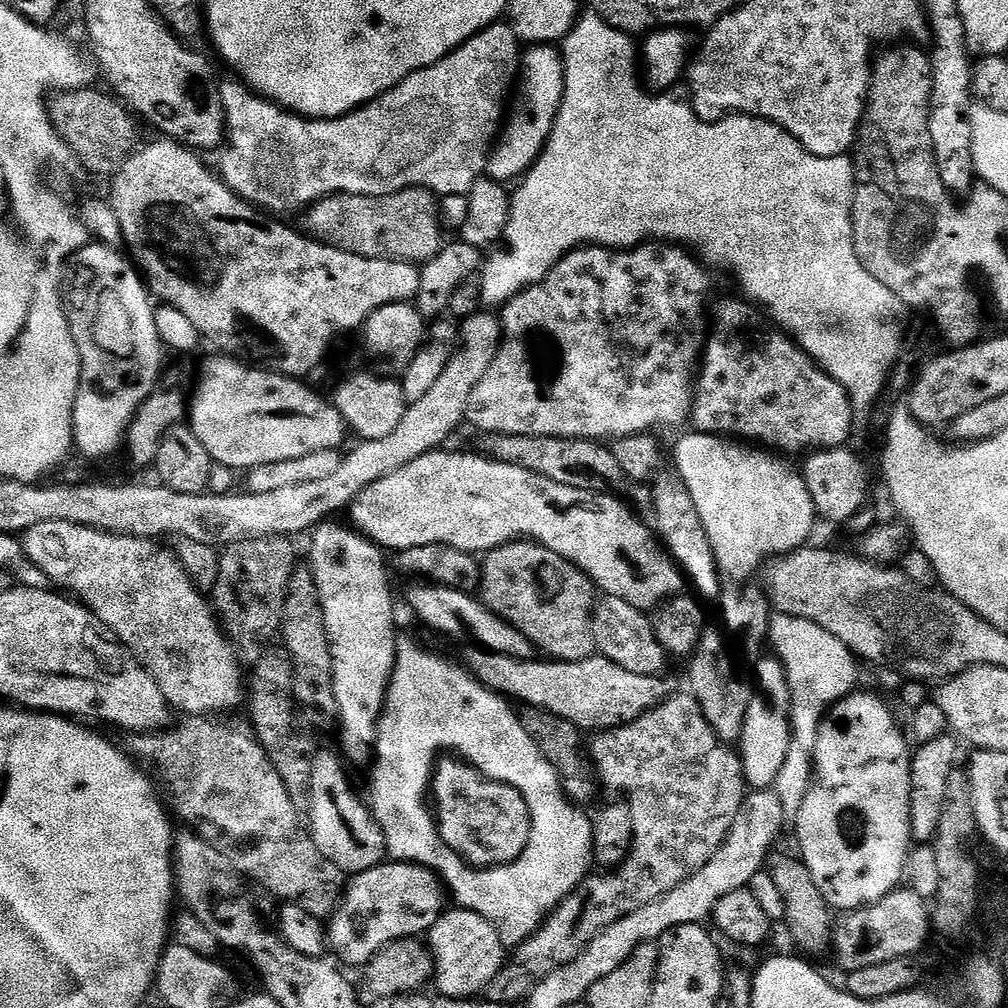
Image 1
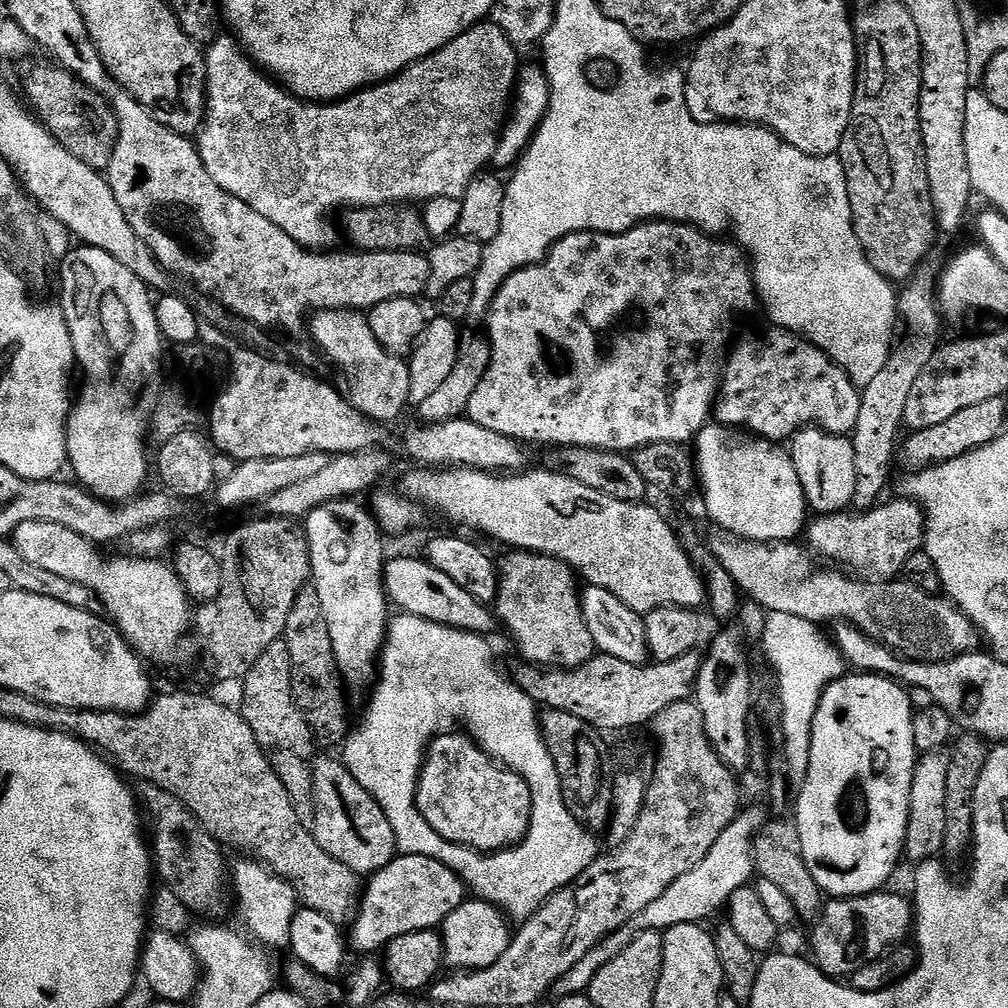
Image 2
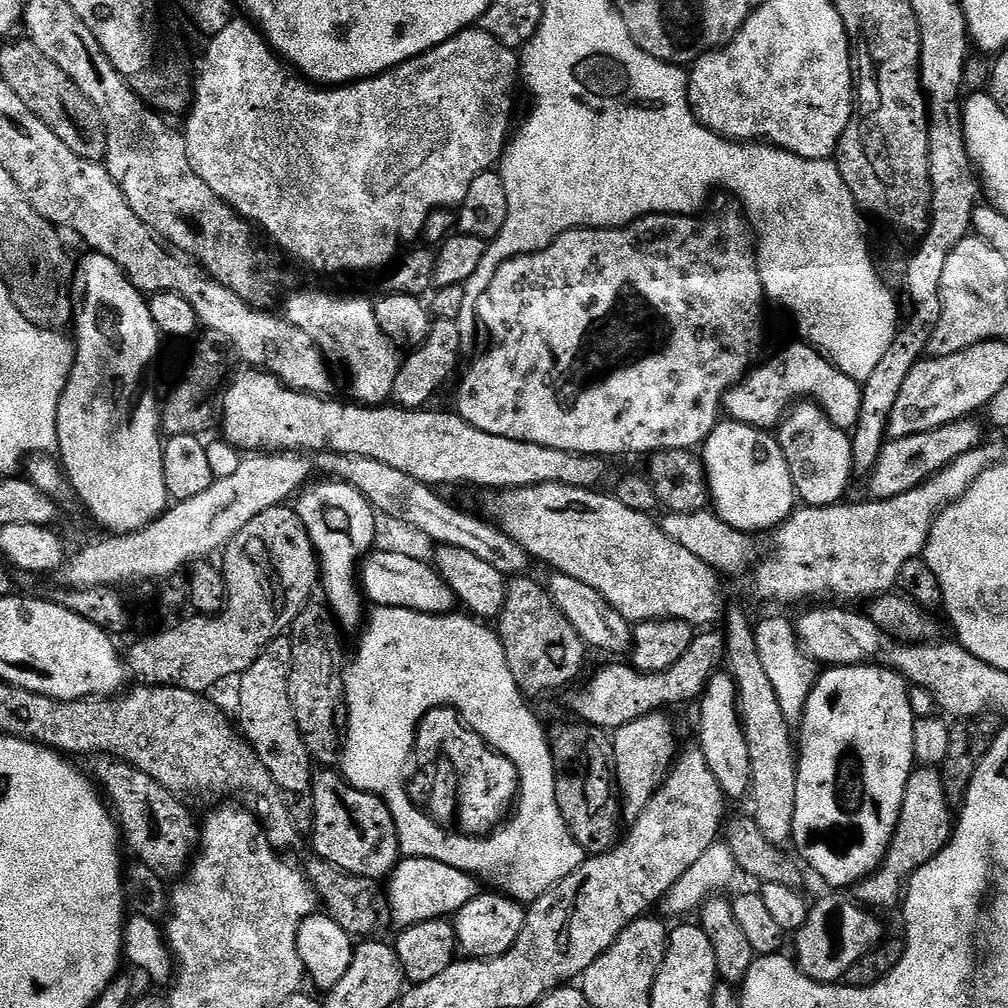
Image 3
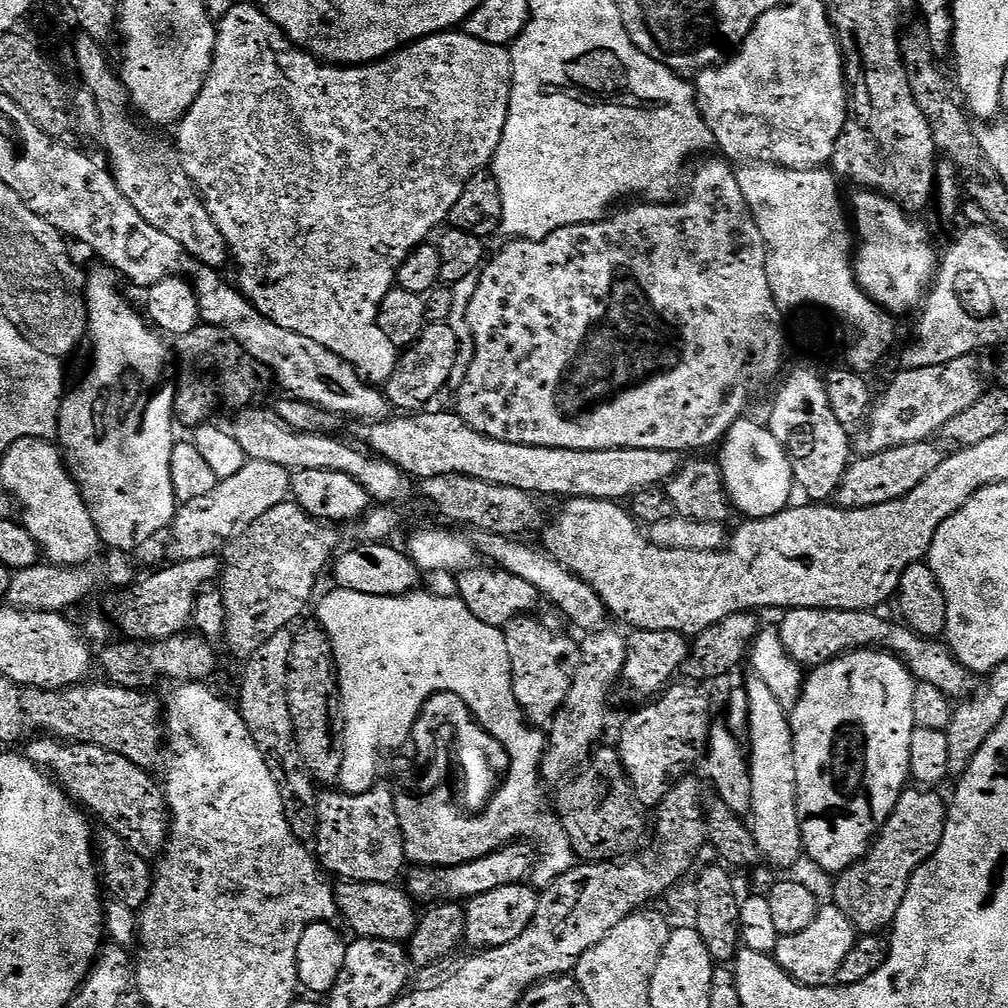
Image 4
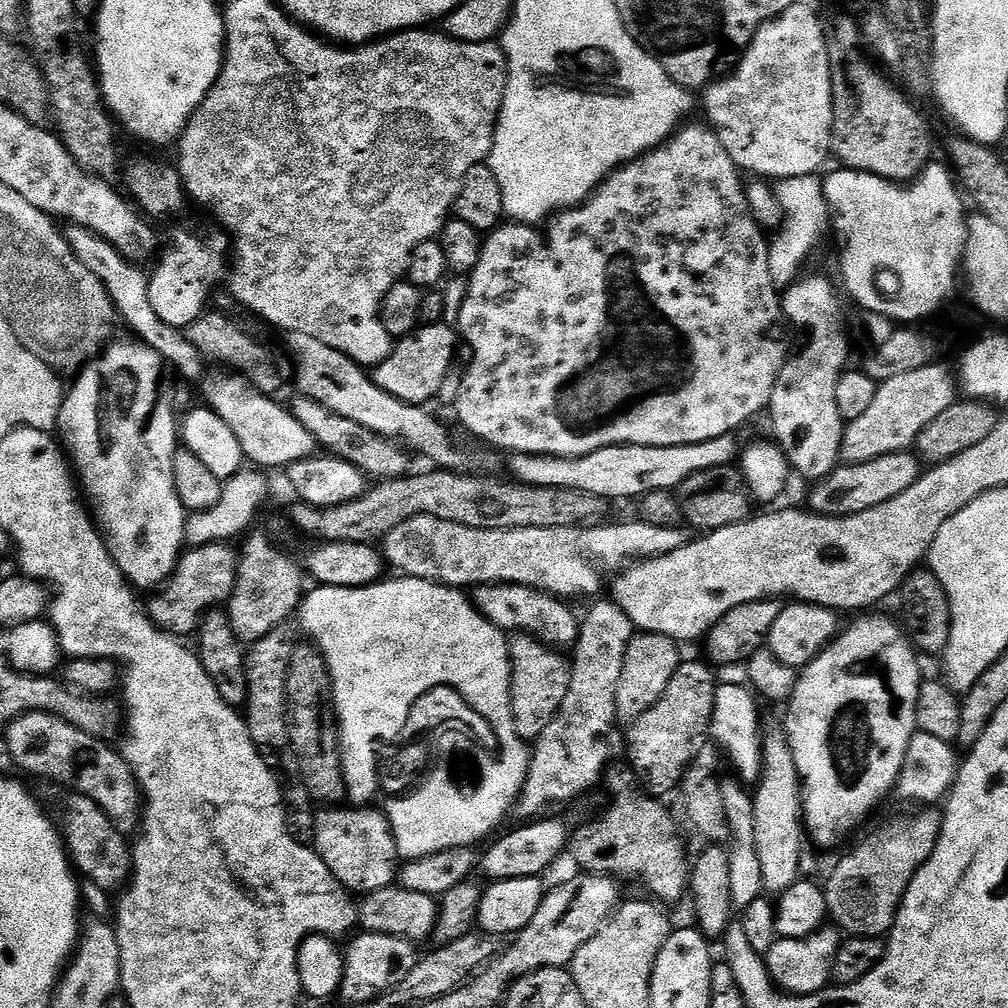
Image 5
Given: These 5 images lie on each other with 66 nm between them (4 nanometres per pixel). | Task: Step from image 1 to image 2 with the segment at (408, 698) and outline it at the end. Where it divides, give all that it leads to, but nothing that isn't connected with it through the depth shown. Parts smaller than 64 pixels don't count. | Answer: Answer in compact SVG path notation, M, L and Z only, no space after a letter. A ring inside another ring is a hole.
M407 614L393 615L388 621L388 634L384 638L384 647L378 661L378 675L371 689L373 692L368 700L368 709L360 725L351 729L346 741L348 753L343 753L342 759L350 774L354 774L354 778L374 797L378 806L382 806L386 818L390 818L390 826L394 826L396 847L403 855L434 858L450 866L450 870L458 874L469 893L485 900L487 904L495 904L513 921L523 922L533 916L541 904L549 900L559 888L575 882L582 870L586 870L586 866L590 866L596 859L598 849L588 837L591 835L584 826L577 824L566 810L556 767L540 733L537 705L509 677L507 680L492 665L492 652L484 640L487 639L483 635L454 630L426 618ZM452 724L464 724L463 731L470 734L492 760L507 766L527 782L532 792L531 828L515 847L481 854L472 848L451 844L439 837L416 809L417 780L425 759L425 749L436 736L451 733L454 728Z

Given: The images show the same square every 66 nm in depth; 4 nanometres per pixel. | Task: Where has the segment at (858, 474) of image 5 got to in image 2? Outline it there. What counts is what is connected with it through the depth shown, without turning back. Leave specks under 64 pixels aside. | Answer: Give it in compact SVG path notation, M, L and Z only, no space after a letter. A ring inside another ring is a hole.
M1002 398L987 399L986 402L977 402L975 406L966 406L966 410L958 410L958 414L946 418L946 422L938 422L938 426L930 426L926 430L918 430L917 432L909 431L903 437L902 443L898 448L898 464L905 469L905 473L920 472L924 468L931 468L933 464L945 464L954 458L962 458L968 452L978 450L982 445L988 445L997 439L1004 430L1002 425Z

